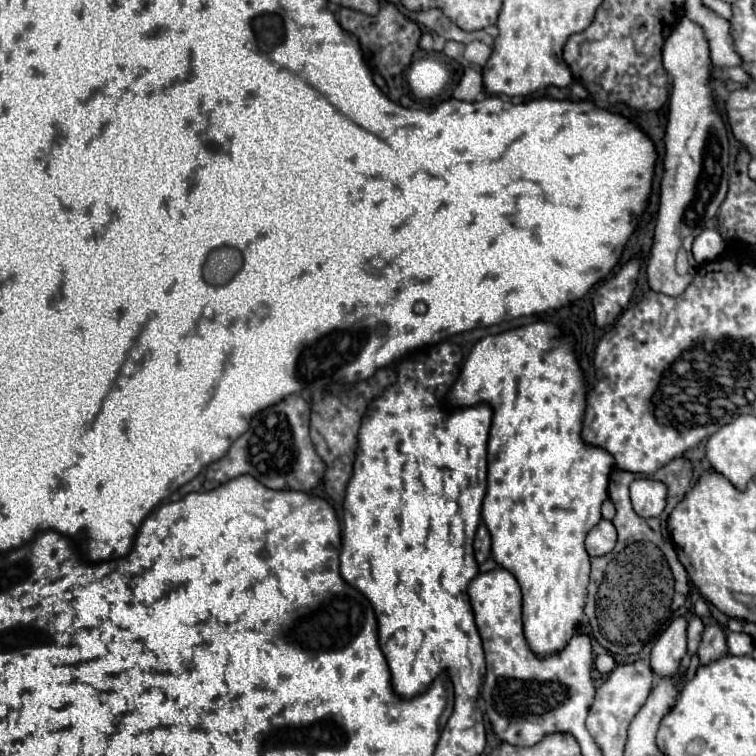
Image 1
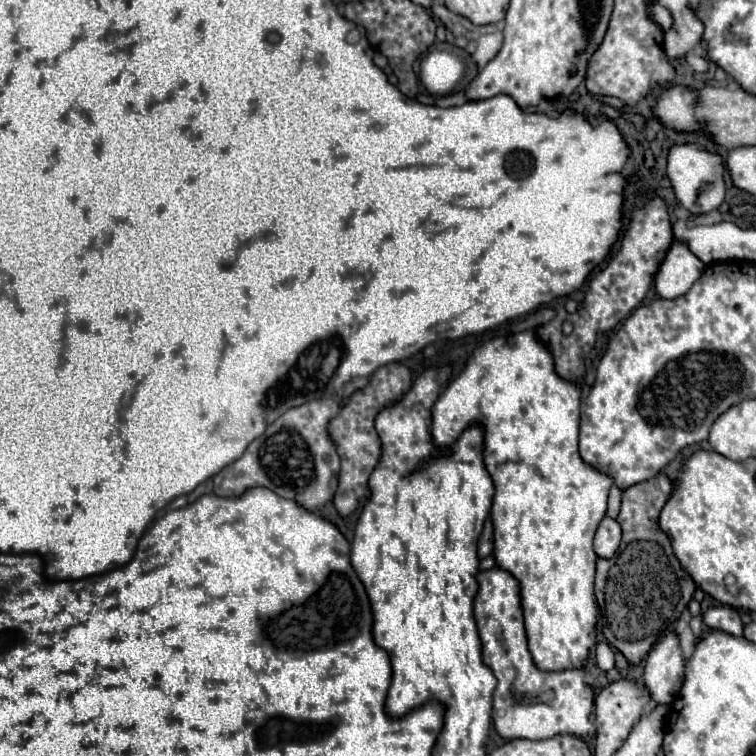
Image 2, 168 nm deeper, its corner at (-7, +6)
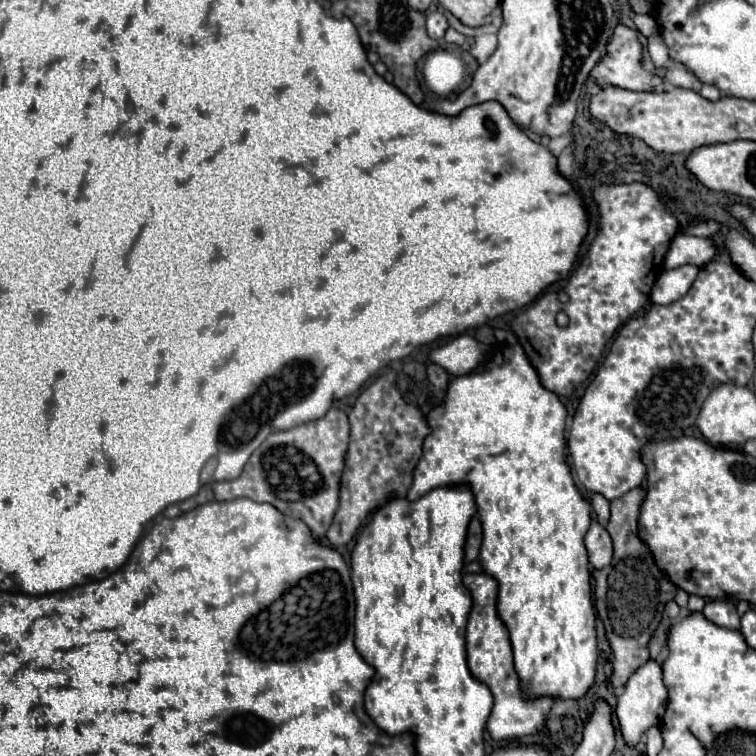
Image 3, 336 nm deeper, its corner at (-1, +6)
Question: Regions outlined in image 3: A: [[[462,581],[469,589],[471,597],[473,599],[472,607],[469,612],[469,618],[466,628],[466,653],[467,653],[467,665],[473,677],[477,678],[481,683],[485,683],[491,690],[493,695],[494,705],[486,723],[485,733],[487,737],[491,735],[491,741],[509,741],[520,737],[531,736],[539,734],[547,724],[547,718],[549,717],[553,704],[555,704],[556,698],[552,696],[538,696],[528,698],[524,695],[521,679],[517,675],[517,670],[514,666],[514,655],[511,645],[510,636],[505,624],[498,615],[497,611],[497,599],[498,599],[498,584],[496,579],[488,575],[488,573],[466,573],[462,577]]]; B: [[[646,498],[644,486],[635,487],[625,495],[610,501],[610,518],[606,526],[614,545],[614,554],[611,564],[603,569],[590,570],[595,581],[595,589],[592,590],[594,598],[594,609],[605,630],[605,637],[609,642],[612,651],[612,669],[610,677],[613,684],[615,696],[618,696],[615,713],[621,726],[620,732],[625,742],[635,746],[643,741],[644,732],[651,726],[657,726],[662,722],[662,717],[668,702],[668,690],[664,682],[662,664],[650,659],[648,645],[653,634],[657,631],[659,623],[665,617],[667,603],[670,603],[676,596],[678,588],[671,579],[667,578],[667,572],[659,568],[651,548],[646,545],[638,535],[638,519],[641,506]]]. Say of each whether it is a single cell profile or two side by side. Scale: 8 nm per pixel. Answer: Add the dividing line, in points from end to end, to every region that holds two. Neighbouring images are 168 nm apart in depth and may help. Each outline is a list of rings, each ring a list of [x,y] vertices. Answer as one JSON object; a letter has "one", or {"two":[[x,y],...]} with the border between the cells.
{"A":"one","B":{"two":[[649,659],[626,681],[619,696]]}}

